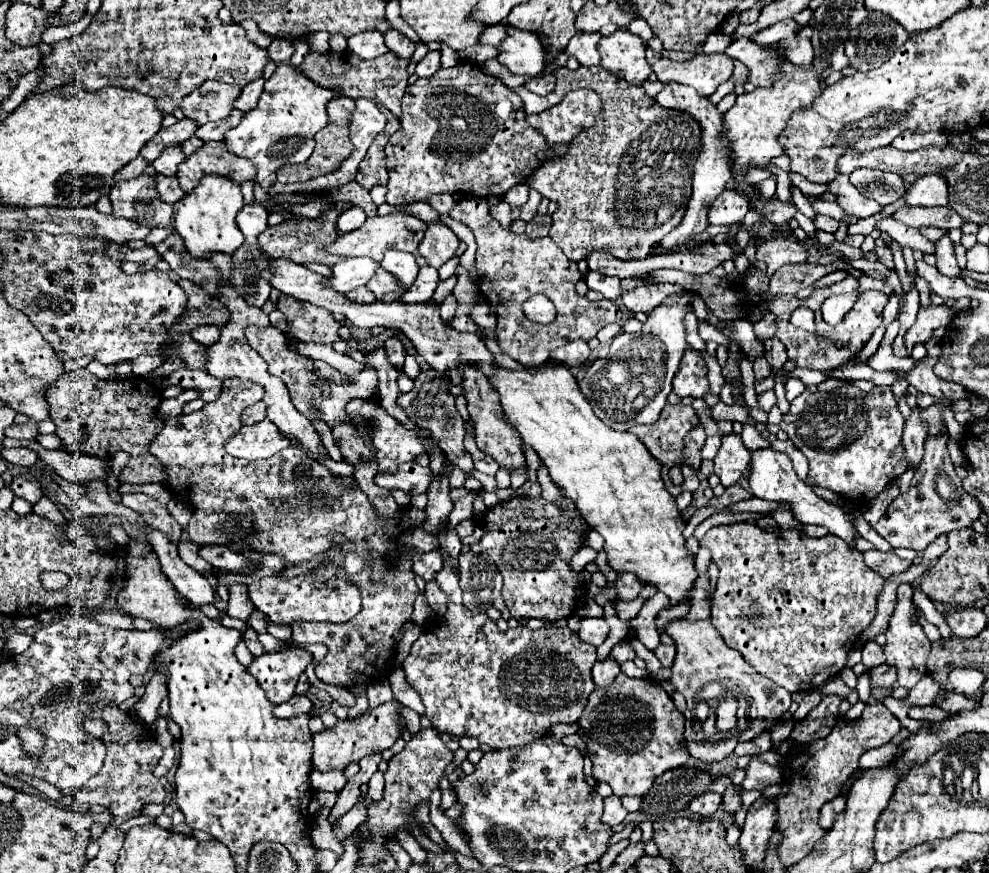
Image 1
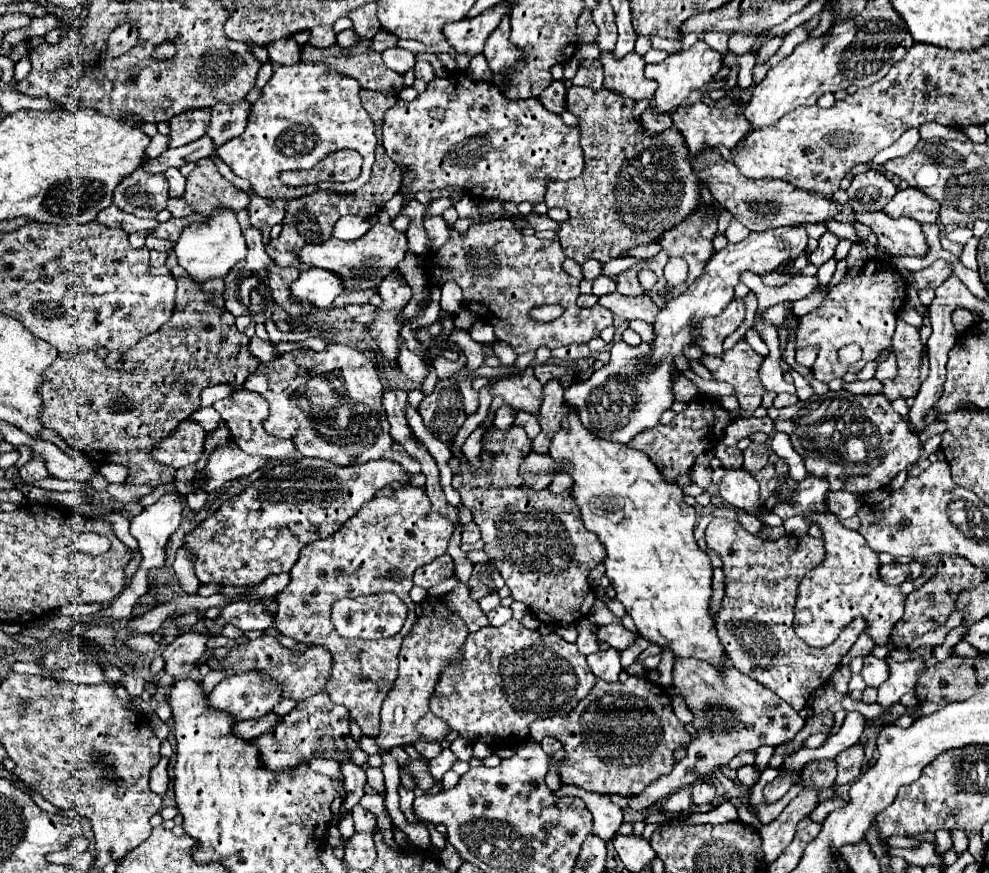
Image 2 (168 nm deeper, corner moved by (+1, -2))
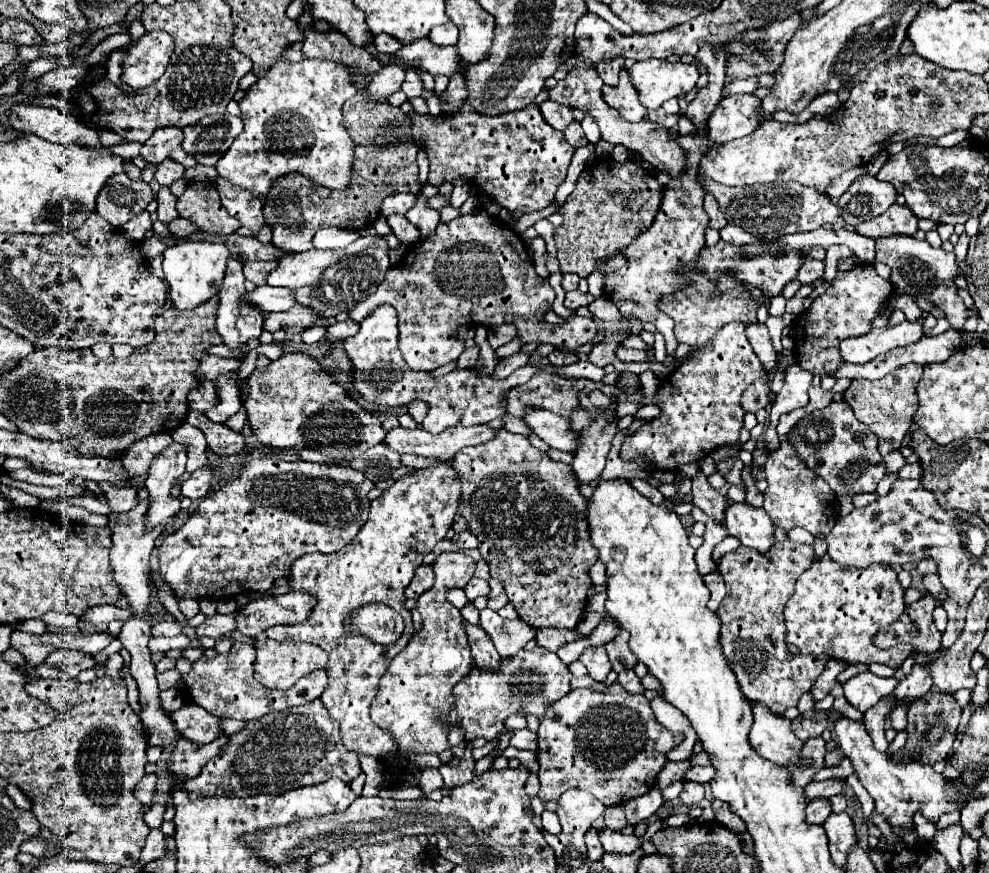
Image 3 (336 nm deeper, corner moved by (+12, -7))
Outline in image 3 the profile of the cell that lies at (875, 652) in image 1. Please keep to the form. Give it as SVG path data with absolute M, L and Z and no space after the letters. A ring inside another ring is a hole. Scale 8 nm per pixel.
M870 670L856 674L844 684L844 696L846 700L858 708L860 712L866 712L872 708L882 696L892 694L892 690L898 686L898 680L894 676L882 678L872 674Z

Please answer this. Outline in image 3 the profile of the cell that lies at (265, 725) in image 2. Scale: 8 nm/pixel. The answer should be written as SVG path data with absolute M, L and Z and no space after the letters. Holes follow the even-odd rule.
M220 734L216 740L212 740L204 746L196 746L196 742L192 742L188 738L180 738L180 742L176 744L176 750L174 750L174 754L168 762L168 770L172 772L174 780L182 778L182 776L194 778L194 776L200 774L202 766L210 758L214 758L222 752L226 742L228 742L226 734Z

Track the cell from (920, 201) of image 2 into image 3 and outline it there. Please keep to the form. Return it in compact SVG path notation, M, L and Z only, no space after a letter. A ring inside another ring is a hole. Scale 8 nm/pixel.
M892 204L884 214L864 220L856 226L856 232L868 238L880 238L890 234L908 234L912 236L918 230L918 218L908 210L908 206Z

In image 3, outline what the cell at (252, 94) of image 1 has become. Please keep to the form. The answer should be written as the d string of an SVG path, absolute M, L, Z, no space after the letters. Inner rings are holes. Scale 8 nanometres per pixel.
M212 114L200 122L184 128L182 150L192 154L204 166L216 166L220 156L232 146L234 138L242 132L242 118L224 114Z

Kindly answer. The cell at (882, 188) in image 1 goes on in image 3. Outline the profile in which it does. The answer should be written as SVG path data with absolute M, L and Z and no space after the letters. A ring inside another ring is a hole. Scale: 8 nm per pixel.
M870 174L856 178L840 196L838 206L846 224L856 226L862 220L882 214L896 202L896 190L888 182L880 182Z

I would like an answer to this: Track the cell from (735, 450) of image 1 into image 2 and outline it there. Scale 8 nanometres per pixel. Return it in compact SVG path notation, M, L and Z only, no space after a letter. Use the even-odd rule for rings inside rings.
M727 469L719 491L727 503L751 515L759 515L765 509L765 503L759 499L759 483L745 469Z

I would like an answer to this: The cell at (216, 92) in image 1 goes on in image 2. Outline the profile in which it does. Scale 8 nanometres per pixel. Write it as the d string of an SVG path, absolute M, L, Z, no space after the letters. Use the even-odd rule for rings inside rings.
M193 109L191 113L181 113L169 121L169 147L183 147L191 141L197 141L207 131L207 113L209 109Z

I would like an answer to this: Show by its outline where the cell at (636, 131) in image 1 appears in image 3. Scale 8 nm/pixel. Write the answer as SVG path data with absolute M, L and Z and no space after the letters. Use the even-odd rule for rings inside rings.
M596 158L582 170L574 192L558 210L564 216L564 222L554 230L558 250L556 258L562 272L574 272L586 278L596 270L596 262L600 258L624 250L634 238L638 238L640 230L648 230L648 226L652 226L652 218L656 216L656 210L660 210L660 194L664 190L656 180L656 174L652 174L654 170L654 166L636 158L626 162Z

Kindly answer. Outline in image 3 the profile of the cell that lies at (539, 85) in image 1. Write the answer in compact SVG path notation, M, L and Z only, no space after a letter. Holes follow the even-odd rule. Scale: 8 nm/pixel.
M544 100L540 104L540 112L544 116L544 120L556 128L556 130L564 130L572 120L574 120L574 114L572 114L572 108L568 106L560 106L558 102L552 102L552 100Z

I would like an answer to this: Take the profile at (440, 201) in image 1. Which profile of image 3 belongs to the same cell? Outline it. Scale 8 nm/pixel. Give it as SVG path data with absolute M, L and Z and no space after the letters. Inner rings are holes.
M392 194L384 200L382 204L382 216L390 216L390 214L406 214L408 208L412 208L416 204L414 194Z

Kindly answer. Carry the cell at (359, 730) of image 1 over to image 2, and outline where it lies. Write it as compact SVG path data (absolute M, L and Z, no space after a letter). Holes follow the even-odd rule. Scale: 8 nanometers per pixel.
M427 595L421 603L421 609L423 609L421 617L417 619L413 631L403 641L395 687L391 689L391 693L387 693L381 707L383 733L379 733L377 743L385 749L415 743L415 741L441 743L451 733L451 727L443 719L431 713L429 699L443 671L451 663L459 663L463 659L463 645L469 631L465 629L463 619L457 617L457 613L449 605L445 605L443 599Z

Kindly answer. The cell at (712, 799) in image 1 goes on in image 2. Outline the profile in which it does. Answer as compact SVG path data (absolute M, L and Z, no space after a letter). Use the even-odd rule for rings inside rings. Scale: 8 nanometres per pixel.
M695 783L691 789L691 799L695 805L705 805L705 803L713 803L717 795L717 789L713 783Z

